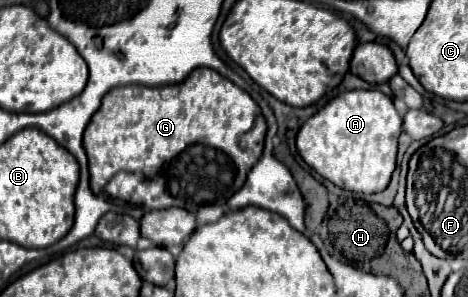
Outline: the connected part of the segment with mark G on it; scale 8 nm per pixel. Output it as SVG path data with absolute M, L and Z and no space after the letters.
M197 68L191 76L173 86L119 86L105 94L101 110L95 112L85 130L85 152L89 156L91 188L109 198L139 204L149 210L179 206L197 212L201 206L227 204L241 190L247 172L263 154L267 122L257 102L231 80L211 68Z

